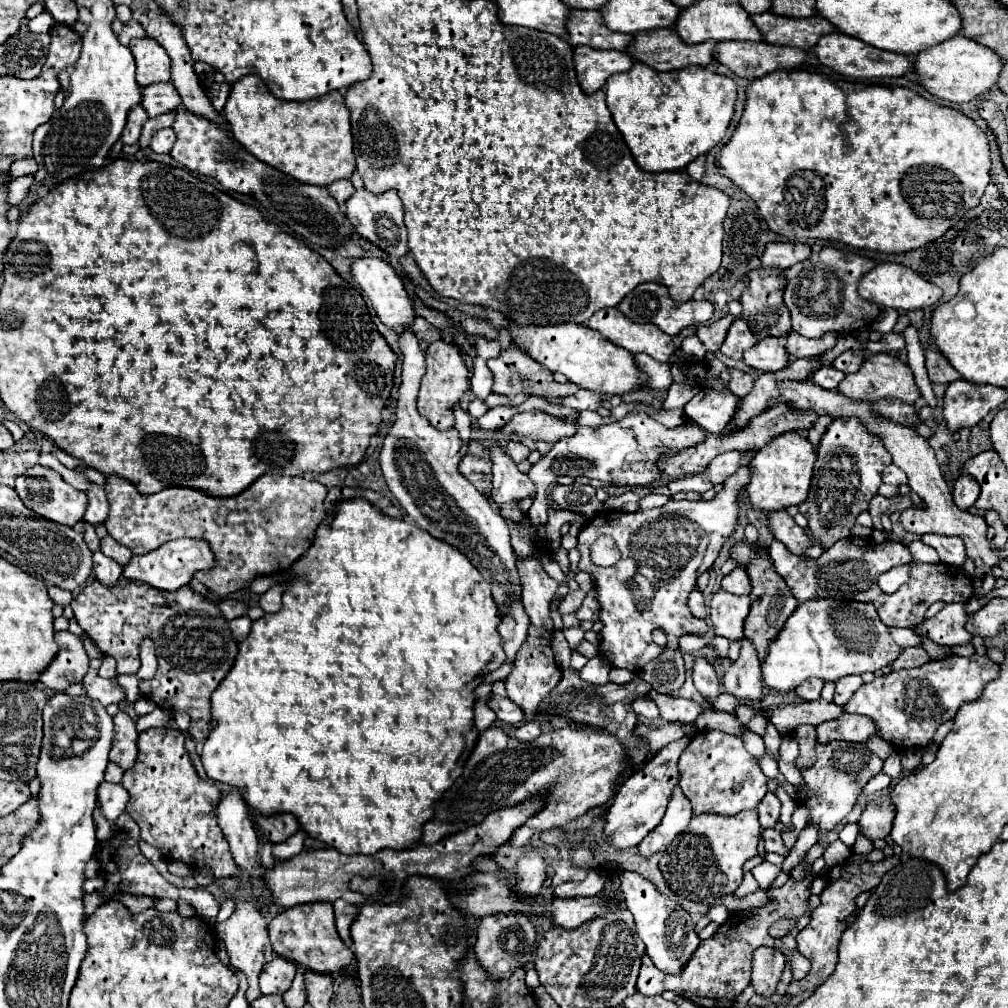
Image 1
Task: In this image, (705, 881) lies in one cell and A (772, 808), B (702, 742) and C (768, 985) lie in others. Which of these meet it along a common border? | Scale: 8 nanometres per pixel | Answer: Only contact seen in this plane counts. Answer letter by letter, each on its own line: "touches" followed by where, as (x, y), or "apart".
A: touches (758, 818)
B: touches (724, 815)
C: apart

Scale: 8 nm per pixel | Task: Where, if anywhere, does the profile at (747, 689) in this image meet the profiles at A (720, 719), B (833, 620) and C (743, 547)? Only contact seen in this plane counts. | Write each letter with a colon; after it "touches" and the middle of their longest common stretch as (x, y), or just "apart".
A: apart
B: touches (761, 675)
C: touches (753, 646)

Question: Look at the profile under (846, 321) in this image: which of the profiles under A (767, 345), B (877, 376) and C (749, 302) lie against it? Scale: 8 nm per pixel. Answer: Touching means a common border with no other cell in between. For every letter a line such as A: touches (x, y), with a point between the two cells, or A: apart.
A: apart
B: apart
C: touches (784, 302)

